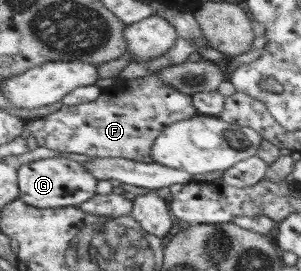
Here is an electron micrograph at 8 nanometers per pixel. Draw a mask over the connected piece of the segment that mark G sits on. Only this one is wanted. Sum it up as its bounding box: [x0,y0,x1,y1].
[17,157,97,209]

